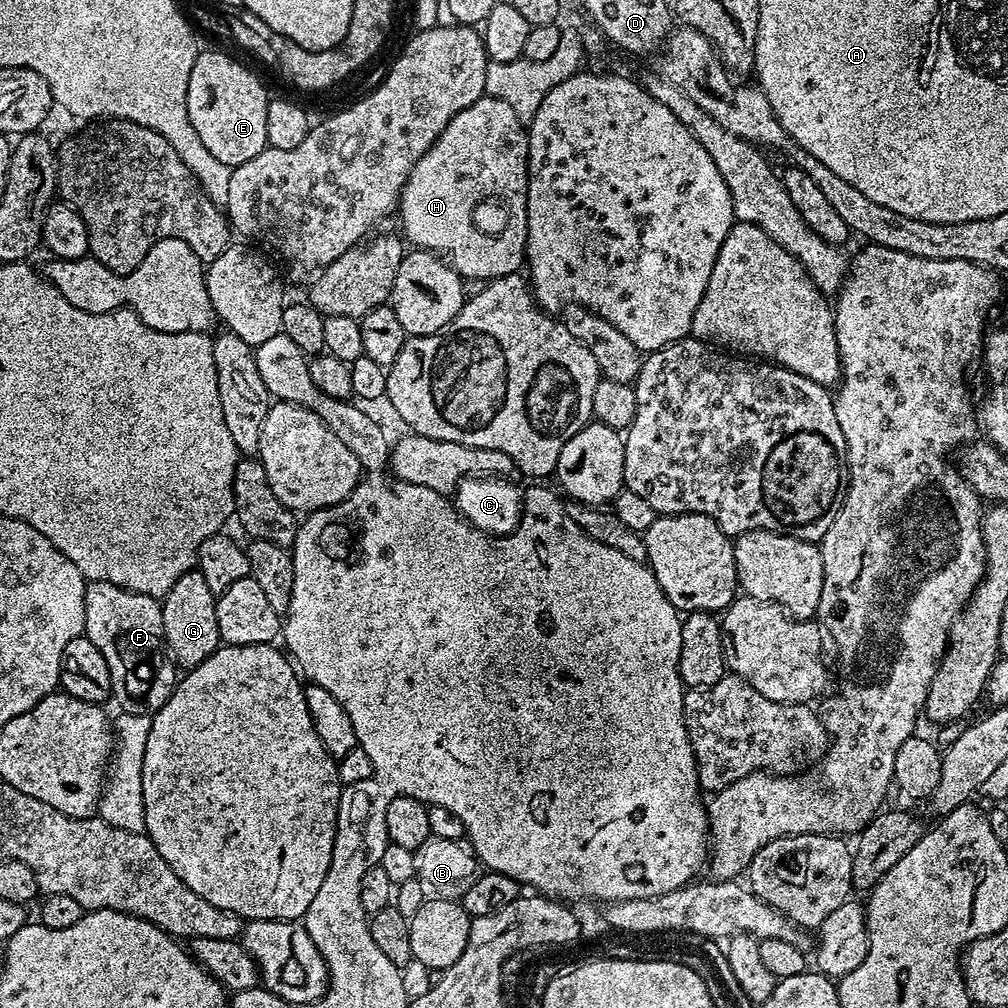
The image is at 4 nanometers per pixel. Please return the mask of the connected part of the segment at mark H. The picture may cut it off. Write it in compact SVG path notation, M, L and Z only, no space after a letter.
M487 94L480 96L478 102L466 106L466 110L454 114L454 118L450 118L446 130L442 130L442 134L432 143L430 150L426 150L426 154L422 154L422 158L418 158L418 162L410 170L404 183L404 189L400 191L398 216L399 212L400 220L404 223L403 239L417 249L435 252L464 280L484 279L490 281L494 278L502 278L506 274L520 272L525 267L528 251L528 134L525 121L520 120L518 114L514 114L513 108L507 102L502 102L502 98L494 98Z

